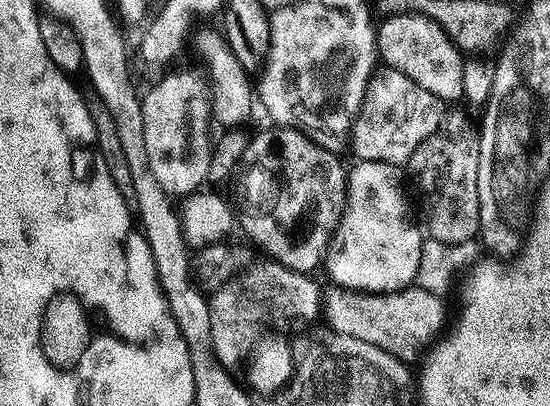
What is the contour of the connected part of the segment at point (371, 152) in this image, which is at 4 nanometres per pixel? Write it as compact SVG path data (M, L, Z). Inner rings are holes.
M383 70L367 85L363 107L349 133L349 141L355 147L359 160L376 160L386 164L403 166L425 141L431 139L445 124L444 101L429 90L417 86L405 74Z

